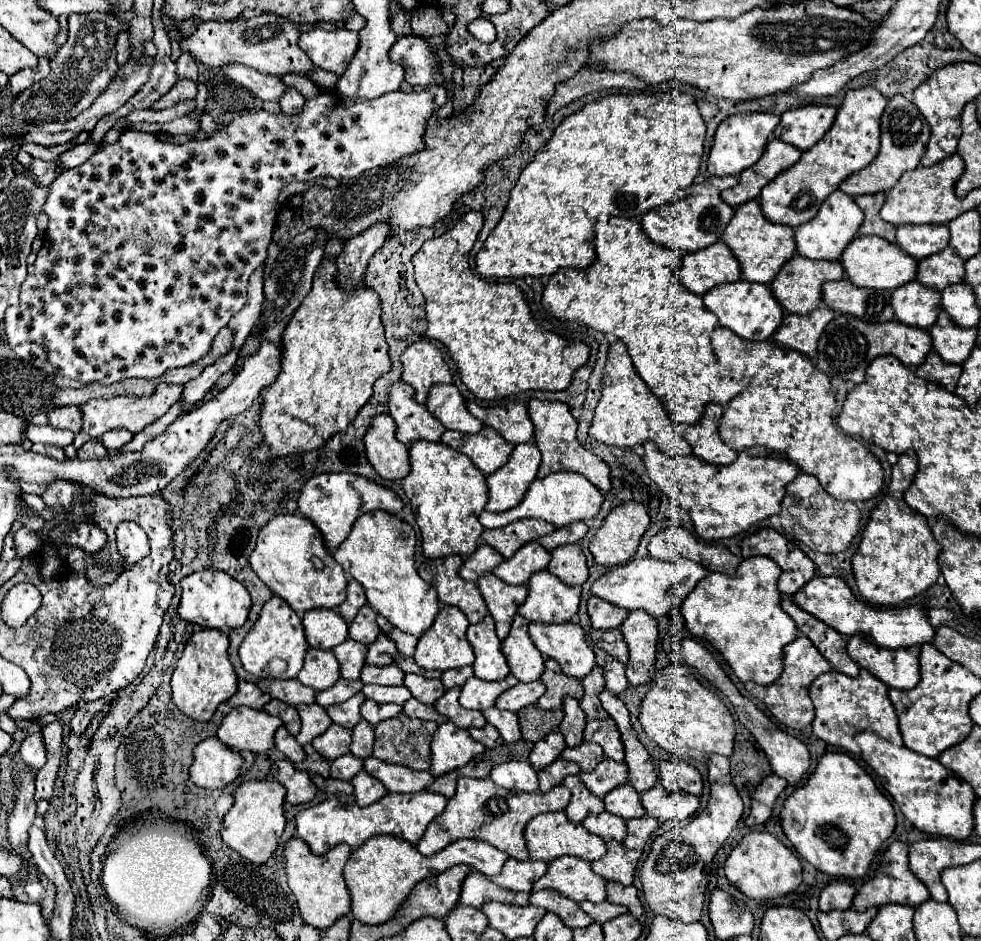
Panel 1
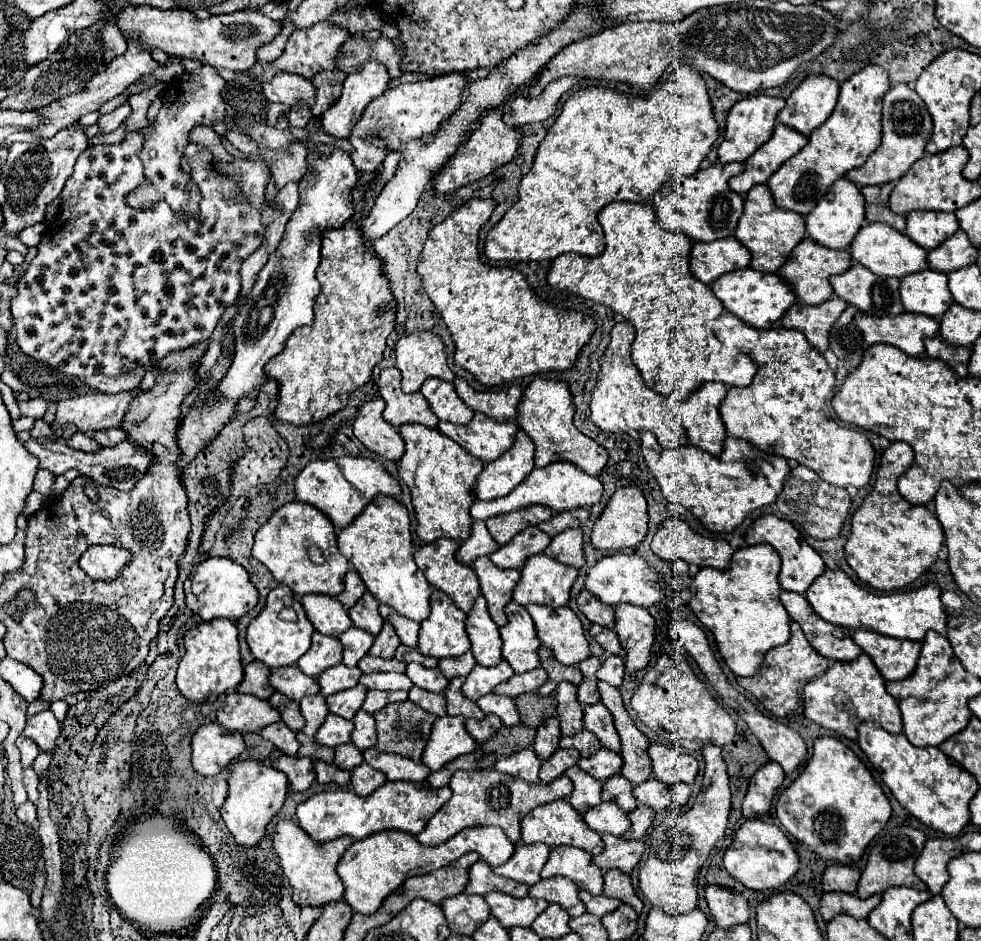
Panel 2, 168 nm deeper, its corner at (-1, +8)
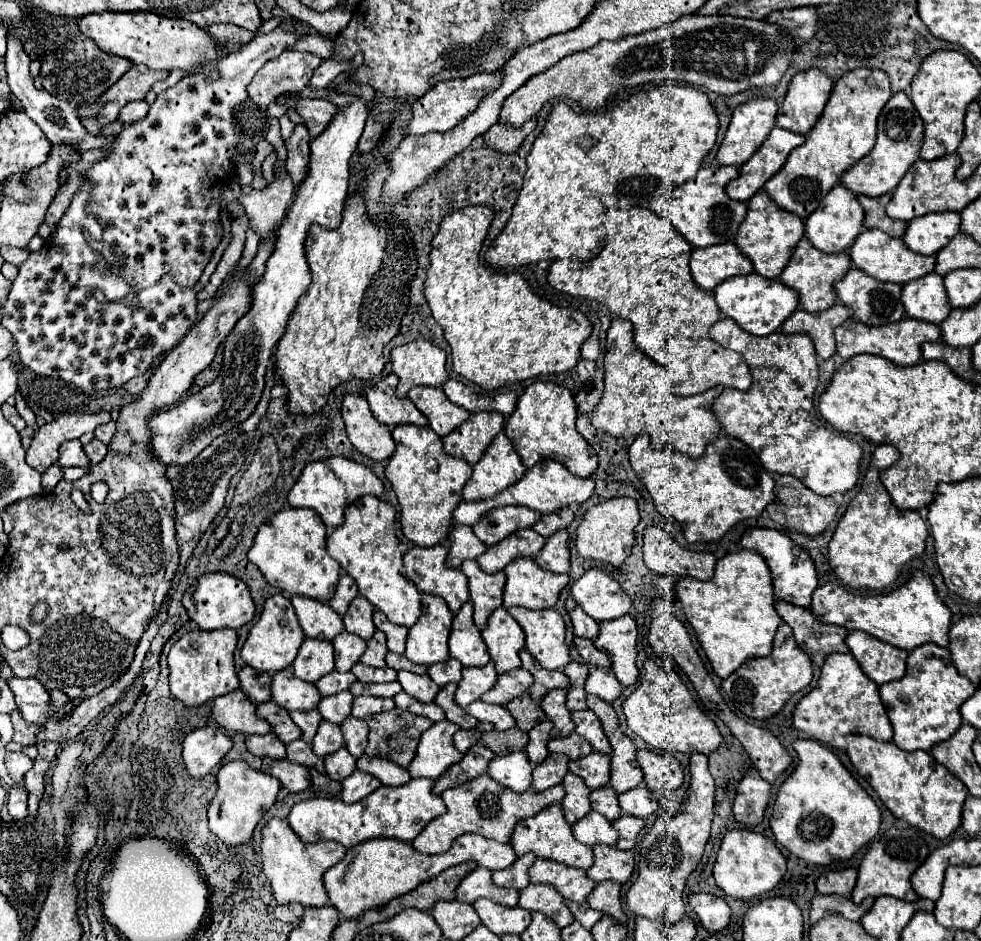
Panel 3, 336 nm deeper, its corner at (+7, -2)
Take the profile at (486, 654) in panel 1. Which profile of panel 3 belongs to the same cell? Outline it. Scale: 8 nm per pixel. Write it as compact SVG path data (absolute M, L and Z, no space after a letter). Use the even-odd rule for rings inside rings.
M466 602L452 620L450 632L450 656L462 666L486 666L490 652L482 640L480 630L472 620L472 602Z

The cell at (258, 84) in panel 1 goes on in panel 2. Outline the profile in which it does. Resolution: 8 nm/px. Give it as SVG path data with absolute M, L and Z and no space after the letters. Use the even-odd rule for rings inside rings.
M290 72L276 74L262 88L270 102L280 102L290 108L292 108L292 104L296 104L296 100L304 100L304 104L308 104L308 108L312 108L312 104L316 100L316 86L310 80L304 80L304 76L296 76Z

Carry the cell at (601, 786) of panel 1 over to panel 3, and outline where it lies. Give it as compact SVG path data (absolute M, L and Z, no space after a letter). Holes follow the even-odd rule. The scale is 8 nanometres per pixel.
M592 752L580 760L570 762L570 772L578 774L590 790L602 788L608 784L610 778L610 756Z

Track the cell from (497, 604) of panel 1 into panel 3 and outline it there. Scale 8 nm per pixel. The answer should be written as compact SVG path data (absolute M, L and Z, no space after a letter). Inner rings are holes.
M468 560L460 566L470 584L470 602L474 604L474 622L480 630L486 628L490 614L502 606L502 592L506 574L484 574L476 560Z

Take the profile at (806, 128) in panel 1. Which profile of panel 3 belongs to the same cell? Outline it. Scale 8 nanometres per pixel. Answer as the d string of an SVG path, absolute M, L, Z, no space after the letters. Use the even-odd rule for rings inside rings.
M810 68L806 72L796 74L778 110L776 124L802 136L808 134L822 116L830 92L832 80L824 72Z

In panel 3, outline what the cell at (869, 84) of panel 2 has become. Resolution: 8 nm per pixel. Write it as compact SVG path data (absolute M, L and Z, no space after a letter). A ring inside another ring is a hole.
M856 68L834 84L830 100L820 116L820 122L808 132L806 142L790 152L780 172L766 182L764 190L782 210L806 220L816 206L824 200L824 194L838 184L840 176L864 158L876 142L876 120L884 104L890 100L890 82L882 70Z

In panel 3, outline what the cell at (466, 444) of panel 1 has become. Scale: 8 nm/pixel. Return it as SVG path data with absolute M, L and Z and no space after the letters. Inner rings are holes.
M478 412L468 418L462 426L458 426L452 434L444 436L444 450L454 456L462 458L468 464L476 464L490 442L502 432L504 416L500 412Z

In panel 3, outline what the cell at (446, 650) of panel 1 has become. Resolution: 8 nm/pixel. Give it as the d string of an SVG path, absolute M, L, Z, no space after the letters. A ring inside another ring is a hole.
M422 594L422 614L408 632L404 656L408 656L414 664L424 666L446 662L450 658L448 634L452 618L454 614L442 598Z

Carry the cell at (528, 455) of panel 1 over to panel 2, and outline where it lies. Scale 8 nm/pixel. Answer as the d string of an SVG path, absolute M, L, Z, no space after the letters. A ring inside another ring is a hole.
M518 430L514 444L496 460L486 462L476 482L476 498L494 500L508 496L534 470L534 442Z

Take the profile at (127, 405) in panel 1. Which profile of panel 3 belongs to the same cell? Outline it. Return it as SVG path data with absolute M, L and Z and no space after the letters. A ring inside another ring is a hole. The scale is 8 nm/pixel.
M108 412L96 414L58 414L52 422L44 424L38 434L32 438L30 448L26 450L26 462L44 472L48 466L58 462L58 448L68 440L79 439L86 432L94 432L98 426L108 424Z

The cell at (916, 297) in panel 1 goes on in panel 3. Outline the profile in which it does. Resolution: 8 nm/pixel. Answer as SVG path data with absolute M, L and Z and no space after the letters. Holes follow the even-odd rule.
M928 274L902 286L902 304L908 318L940 324L950 314L950 304L942 276Z

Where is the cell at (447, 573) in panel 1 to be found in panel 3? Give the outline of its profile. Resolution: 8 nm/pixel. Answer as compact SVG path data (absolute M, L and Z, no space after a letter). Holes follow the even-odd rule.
M444 544L432 548L414 546L404 556L404 570L420 592L440 596L456 614L468 602L468 582L462 570L446 566L446 556L448 548Z

